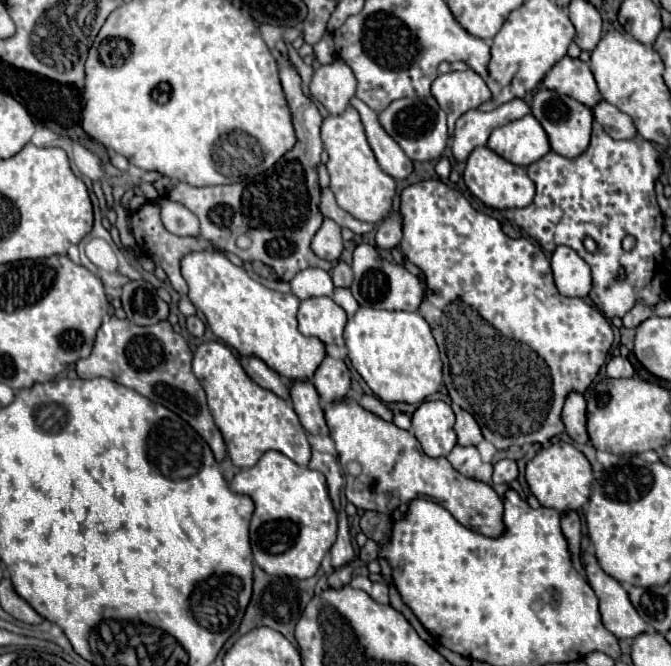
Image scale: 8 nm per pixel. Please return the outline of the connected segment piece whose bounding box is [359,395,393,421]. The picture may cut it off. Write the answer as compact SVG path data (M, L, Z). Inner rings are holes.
M363 395L363 397L359 399L359 403L361 403L367 411L371 411L371 413L379 415L379 417L381 417L381 419L385 419L385 421L391 421L391 419L393 419L393 413L389 411L389 407L385 407L385 405L383 405L383 401L381 401L381 399L377 399L377 397Z

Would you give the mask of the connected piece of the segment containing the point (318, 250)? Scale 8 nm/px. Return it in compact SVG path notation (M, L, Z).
M325 219L317 235L313 237L311 249L317 257L327 259L331 263L339 261L343 253L343 239L341 239L341 227L333 219Z

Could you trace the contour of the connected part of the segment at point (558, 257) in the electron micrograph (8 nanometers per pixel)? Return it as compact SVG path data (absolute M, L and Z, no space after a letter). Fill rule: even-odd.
M557 247L551 253L551 269L555 277L555 287L565 297L587 297L591 287L589 265L571 249Z

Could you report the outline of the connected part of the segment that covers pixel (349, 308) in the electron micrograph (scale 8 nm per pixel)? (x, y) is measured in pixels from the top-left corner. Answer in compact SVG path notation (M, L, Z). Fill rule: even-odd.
M335 287L332 299L337 305L345 309L345 313L347 313L349 317L353 317L355 311L359 308L359 304L348 288Z

